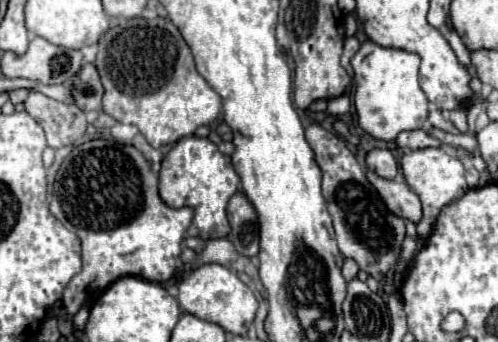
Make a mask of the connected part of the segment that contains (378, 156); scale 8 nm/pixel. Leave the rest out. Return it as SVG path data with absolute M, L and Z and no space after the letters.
M371 150L367 154L367 166L381 178L395 178L399 172L397 160L389 150Z

